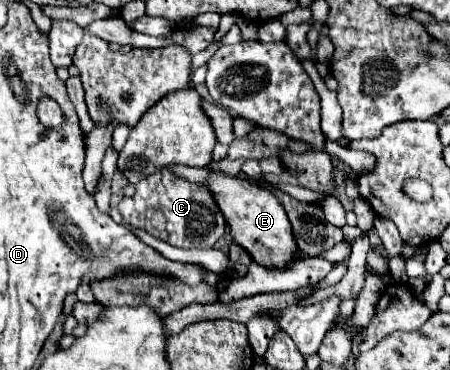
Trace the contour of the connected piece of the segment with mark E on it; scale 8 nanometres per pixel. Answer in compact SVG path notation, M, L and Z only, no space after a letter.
M210 171L210 177L206 179L204 185L210 189L218 209L222 211L234 241L242 245L252 255L254 261L268 267L278 267L296 259L298 249L296 243L292 241L290 221L286 217L284 207L270 191L262 189L254 181L242 179L238 175L230 177L220 171Z

